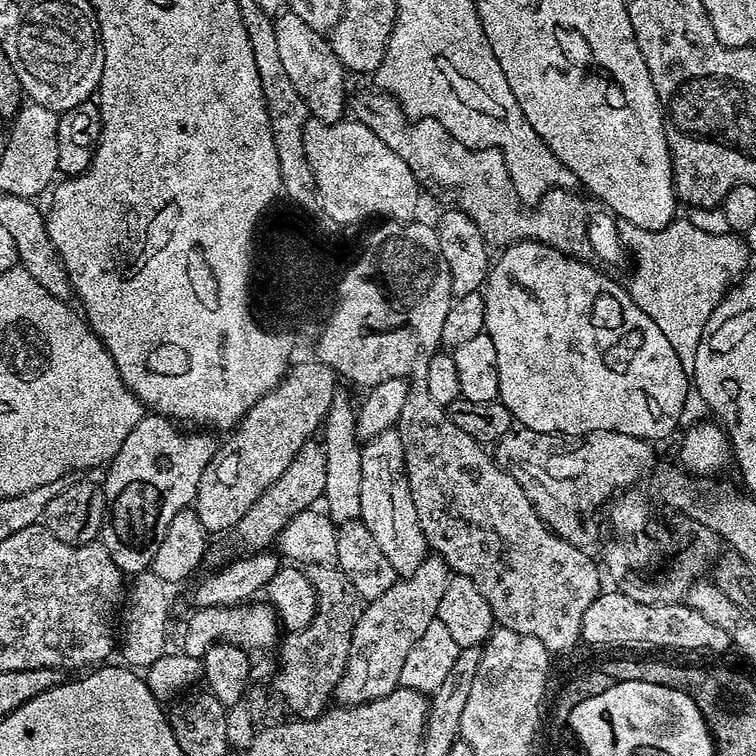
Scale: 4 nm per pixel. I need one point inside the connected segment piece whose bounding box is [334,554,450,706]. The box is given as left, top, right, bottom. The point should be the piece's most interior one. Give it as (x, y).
(387, 628)

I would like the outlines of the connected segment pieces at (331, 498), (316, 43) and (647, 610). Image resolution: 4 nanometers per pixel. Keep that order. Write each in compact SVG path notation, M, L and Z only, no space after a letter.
M344 388L337 389L323 420L322 447L326 462L326 486L322 497L326 514L336 525L359 519L362 494L362 458L359 437L356 435L356 408Z
M285 10L275 17L274 39L278 41L282 67L286 69L290 82L294 82L294 90L302 94L309 113L327 124L345 119L346 105L350 100L348 84L344 81L346 69L344 63L334 54L325 33L310 30L310 26L306 26L306 22L298 18L298 14Z
M619 590L601 591L582 616L581 641L604 648L685 648L688 652L724 652L733 647L730 634L681 602L670 606L634 604Z

